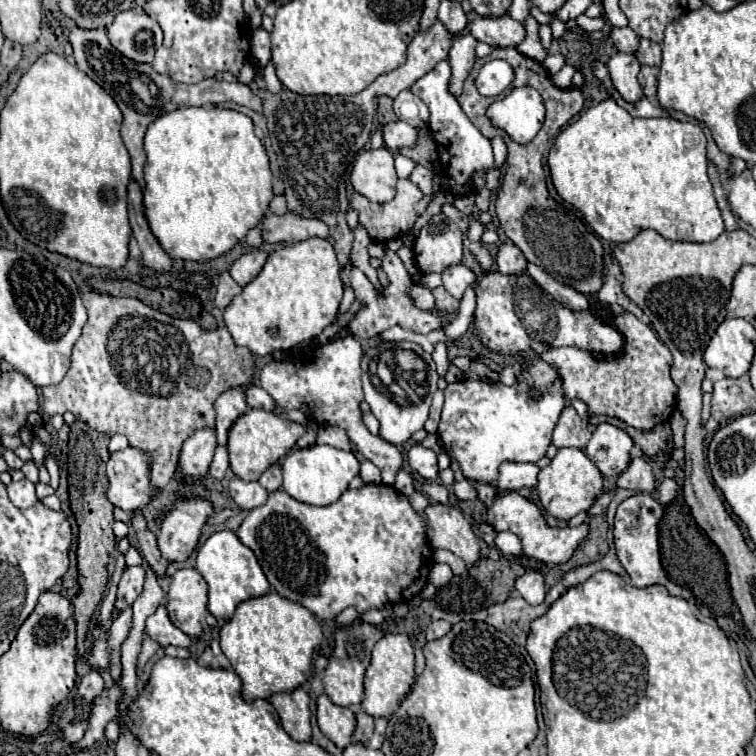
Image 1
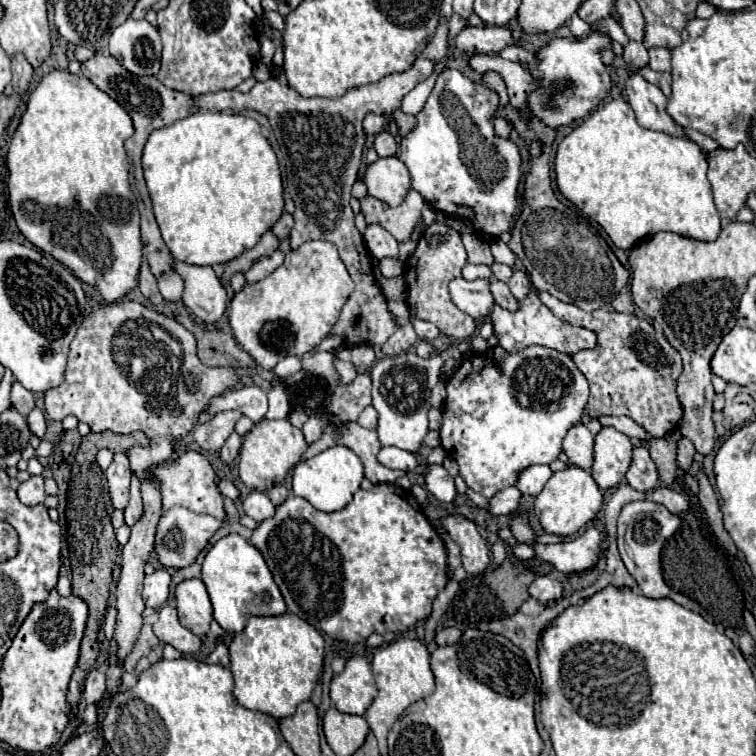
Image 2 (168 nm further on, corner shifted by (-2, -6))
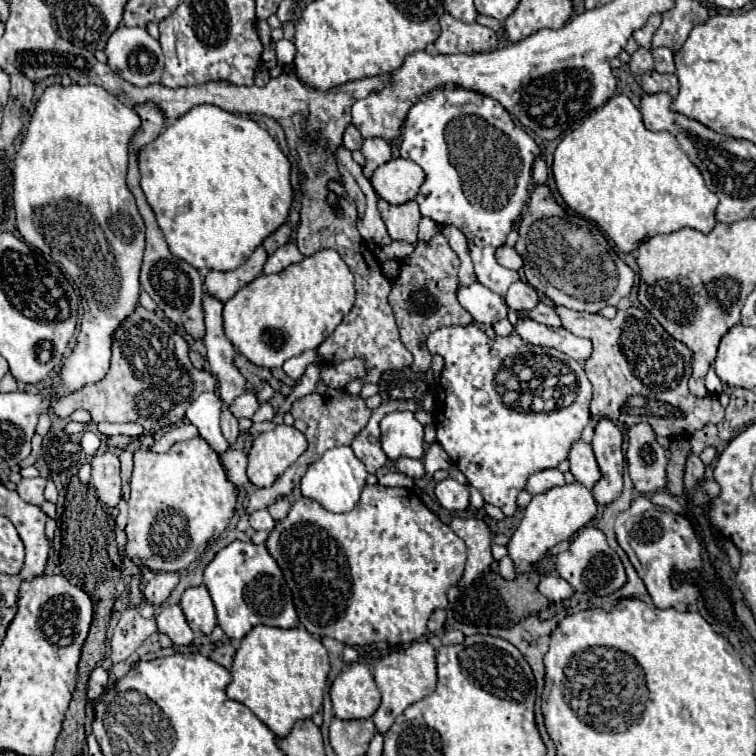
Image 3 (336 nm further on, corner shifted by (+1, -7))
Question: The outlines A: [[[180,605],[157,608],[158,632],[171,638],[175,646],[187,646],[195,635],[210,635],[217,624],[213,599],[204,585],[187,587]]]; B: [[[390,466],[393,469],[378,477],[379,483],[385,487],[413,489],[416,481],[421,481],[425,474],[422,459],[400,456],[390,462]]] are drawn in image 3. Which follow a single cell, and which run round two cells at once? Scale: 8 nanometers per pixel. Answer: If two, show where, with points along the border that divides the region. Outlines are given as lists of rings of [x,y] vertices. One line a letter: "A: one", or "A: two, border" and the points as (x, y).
A: two, border (180, 605), (186, 623), (195, 634)
B: two, border (392, 469), (400, 471), (416, 480)

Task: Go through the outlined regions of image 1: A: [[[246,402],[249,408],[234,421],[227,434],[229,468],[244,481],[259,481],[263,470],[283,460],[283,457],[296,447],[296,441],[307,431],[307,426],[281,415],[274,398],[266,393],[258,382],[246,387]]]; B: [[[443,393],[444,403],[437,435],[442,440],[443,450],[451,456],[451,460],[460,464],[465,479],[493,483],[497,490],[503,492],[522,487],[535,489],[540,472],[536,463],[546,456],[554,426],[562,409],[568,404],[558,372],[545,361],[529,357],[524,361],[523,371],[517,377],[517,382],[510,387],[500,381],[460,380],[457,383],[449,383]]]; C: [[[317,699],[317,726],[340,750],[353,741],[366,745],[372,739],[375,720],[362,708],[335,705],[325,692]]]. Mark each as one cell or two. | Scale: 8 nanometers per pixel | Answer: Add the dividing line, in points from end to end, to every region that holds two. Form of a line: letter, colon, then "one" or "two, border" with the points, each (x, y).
A: two, border (249, 408), (256, 407), (274, 413), (278, 412)
B: two, border (535, 464), (528, 461), (504, 460), (498, 466), (495, 483)
C: two, border (355, 709), (354, 718), (356, 722), (351, 737), (353, 740)

